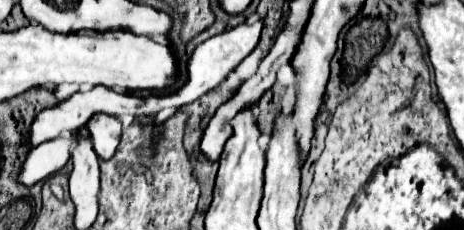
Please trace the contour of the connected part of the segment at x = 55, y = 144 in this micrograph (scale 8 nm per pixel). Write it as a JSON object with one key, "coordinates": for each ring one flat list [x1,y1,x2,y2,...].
{"coordinates":[[59,137,53,141,45,141,37,147,33,147,21,167,19,183,23,185,35,185,37,181,47,179,53,173,59,173,71,155,71,145,75,143,75,137]]}

